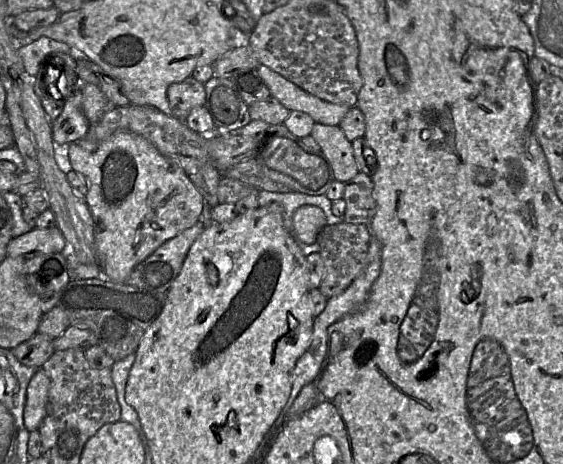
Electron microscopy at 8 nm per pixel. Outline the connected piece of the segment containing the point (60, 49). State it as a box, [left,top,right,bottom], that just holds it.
[18,36,77,77]

